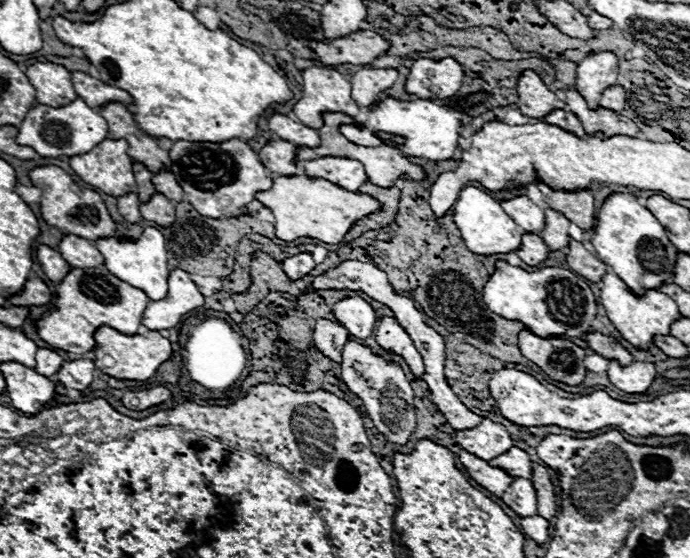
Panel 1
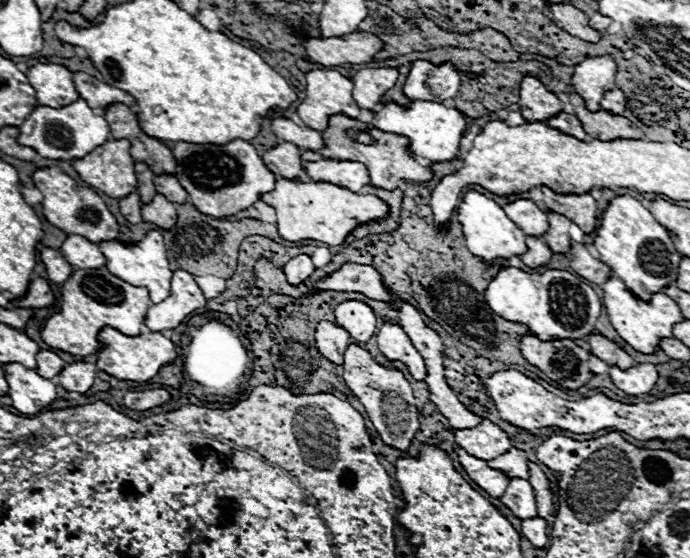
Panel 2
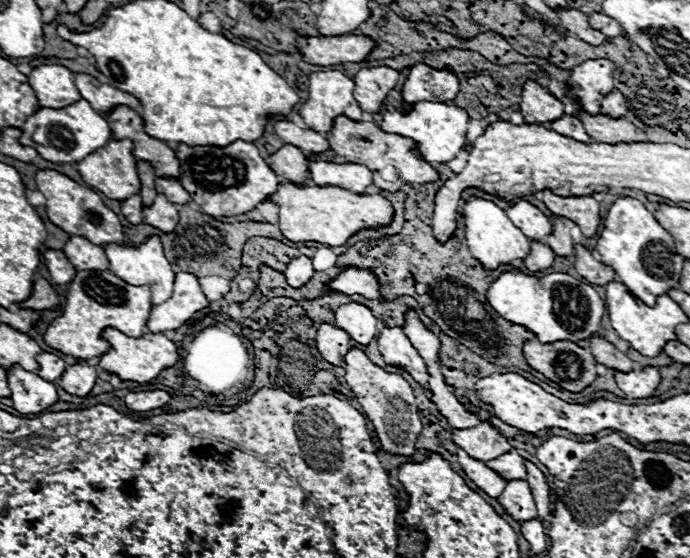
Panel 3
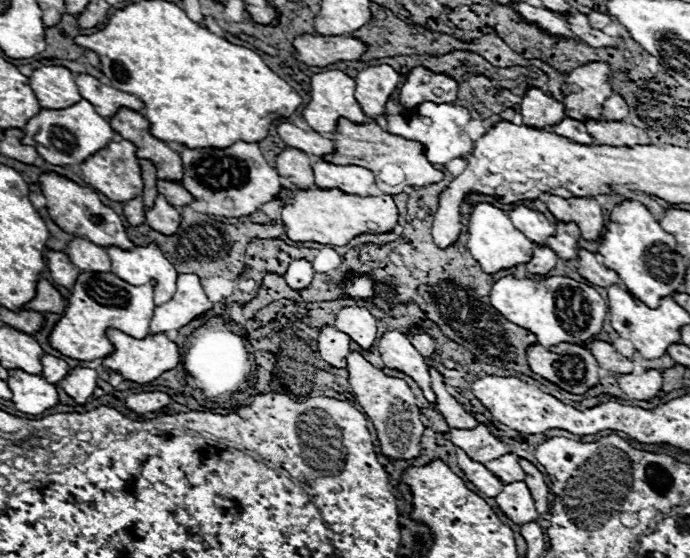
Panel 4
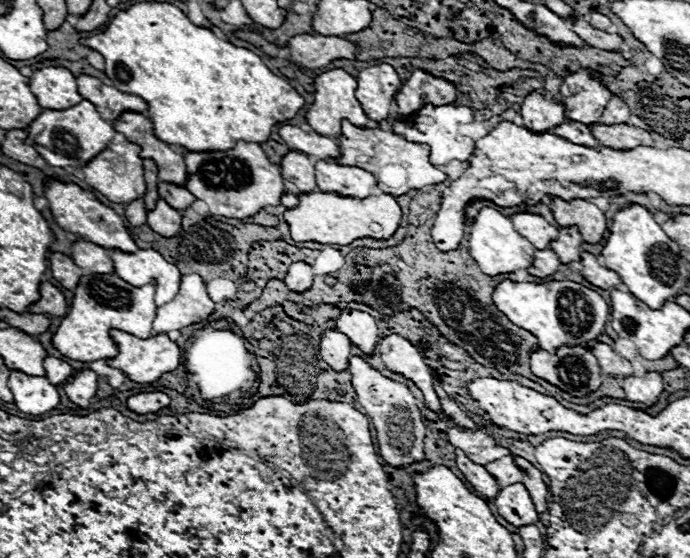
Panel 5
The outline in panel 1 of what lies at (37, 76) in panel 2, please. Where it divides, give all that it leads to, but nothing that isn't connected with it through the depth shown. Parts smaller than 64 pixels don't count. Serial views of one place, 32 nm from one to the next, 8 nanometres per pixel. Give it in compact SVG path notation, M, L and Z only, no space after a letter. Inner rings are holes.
M36 62L26 68L26 76L36 90L36 100L48 106L64 106L78 98L72 86L70 72L52 62Z

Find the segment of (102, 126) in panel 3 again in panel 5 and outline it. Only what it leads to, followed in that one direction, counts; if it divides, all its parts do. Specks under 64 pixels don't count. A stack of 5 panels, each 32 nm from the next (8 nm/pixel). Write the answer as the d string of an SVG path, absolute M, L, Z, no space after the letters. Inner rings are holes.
M82 100L80 104L70 106L66 110L42 110L40 116L34 118L30 126L26 126L26 132L28 132L26 144L34 146L50 166L60 168L66 166L82 168L84 164L88 164L88 160L92 160L98 152L102 152L116 134L112 124L106 122L98 114L94 104L90 104L88 100Z

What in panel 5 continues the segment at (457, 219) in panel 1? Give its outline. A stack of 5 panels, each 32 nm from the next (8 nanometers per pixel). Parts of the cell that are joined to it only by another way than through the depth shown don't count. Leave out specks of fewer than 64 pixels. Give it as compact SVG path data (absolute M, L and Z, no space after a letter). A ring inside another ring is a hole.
M482 206L478 214L474 216L470 224L468 248L470 248L472 258L478 262L480 270L488 276L496 276L502 272L514 272L518 268L528 268L534 258L534 246L514 230L512 220L506 218L500 210L490 208L490 206Z

